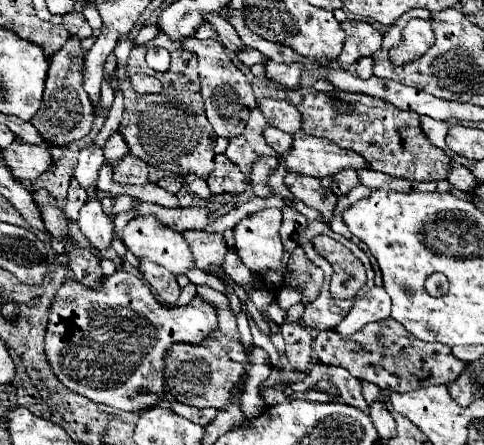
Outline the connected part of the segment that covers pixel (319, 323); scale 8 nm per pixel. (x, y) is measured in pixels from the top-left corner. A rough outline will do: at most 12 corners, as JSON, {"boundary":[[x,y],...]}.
{"boundary":[[326,282],[320,296],[306,304],[302,322],[308,328],[332,330],[352,308],[334,300]]}

